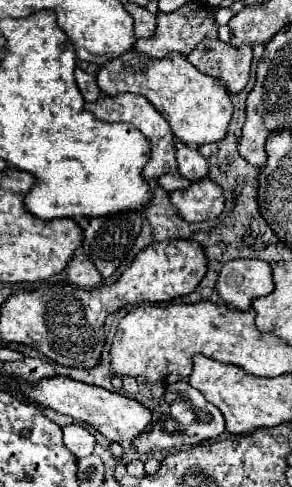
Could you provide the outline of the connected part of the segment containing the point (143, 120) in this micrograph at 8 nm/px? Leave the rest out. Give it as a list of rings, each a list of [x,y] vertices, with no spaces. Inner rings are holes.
[[[123,93],[123,95],[115,95],[115,97],[107,97],[103,95],[103,99],[95,101],[95,103],[87,103],[85,109],[93,111],[95,117],[103,119],[103,121],[123,121],[123,123],[133,123],[149,141],[153,147],[151,159],[147,161],[145,169],[143,169],[143,177],[145,179],[157,179],[161,175],[165,175],[167,171],[177,171],[177,161],[175,161],[175,139],[173,139],[173,131],[167,125],[167,121],[155,111],[155,107],[151,107],[151,103],[147,103],[147,99],[143,99],[141,95],[131,95],[131,93]]]

